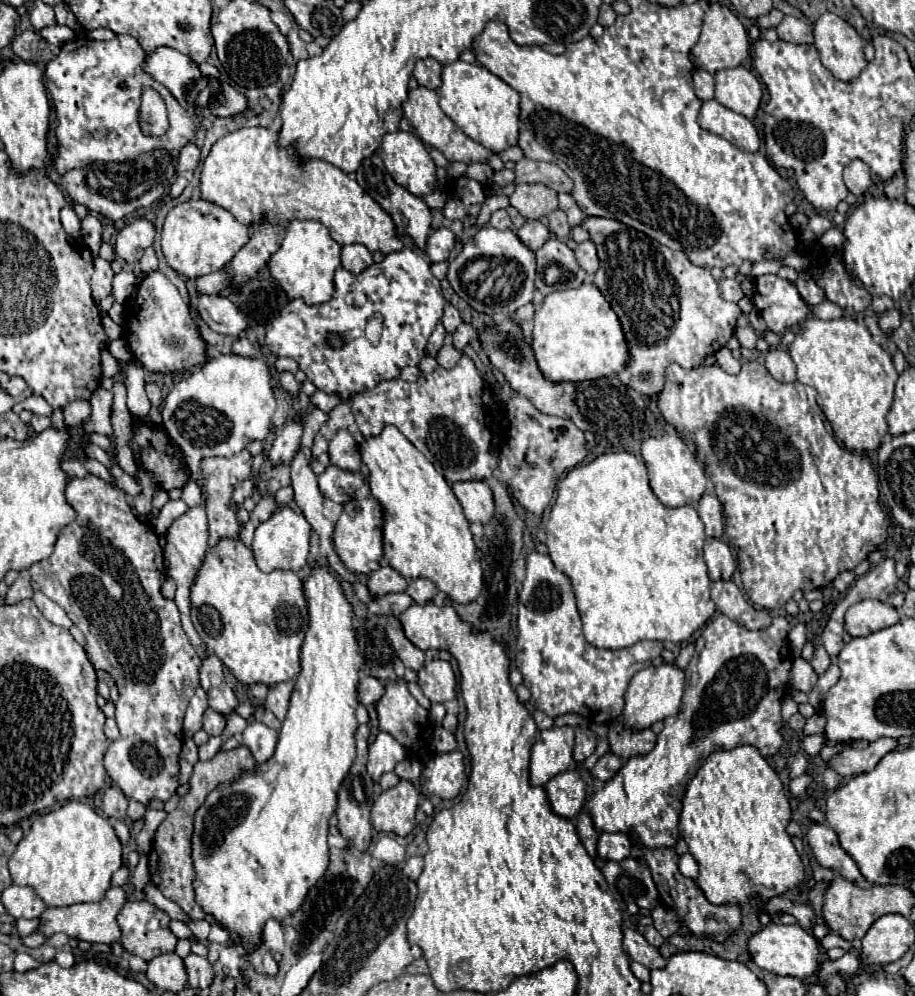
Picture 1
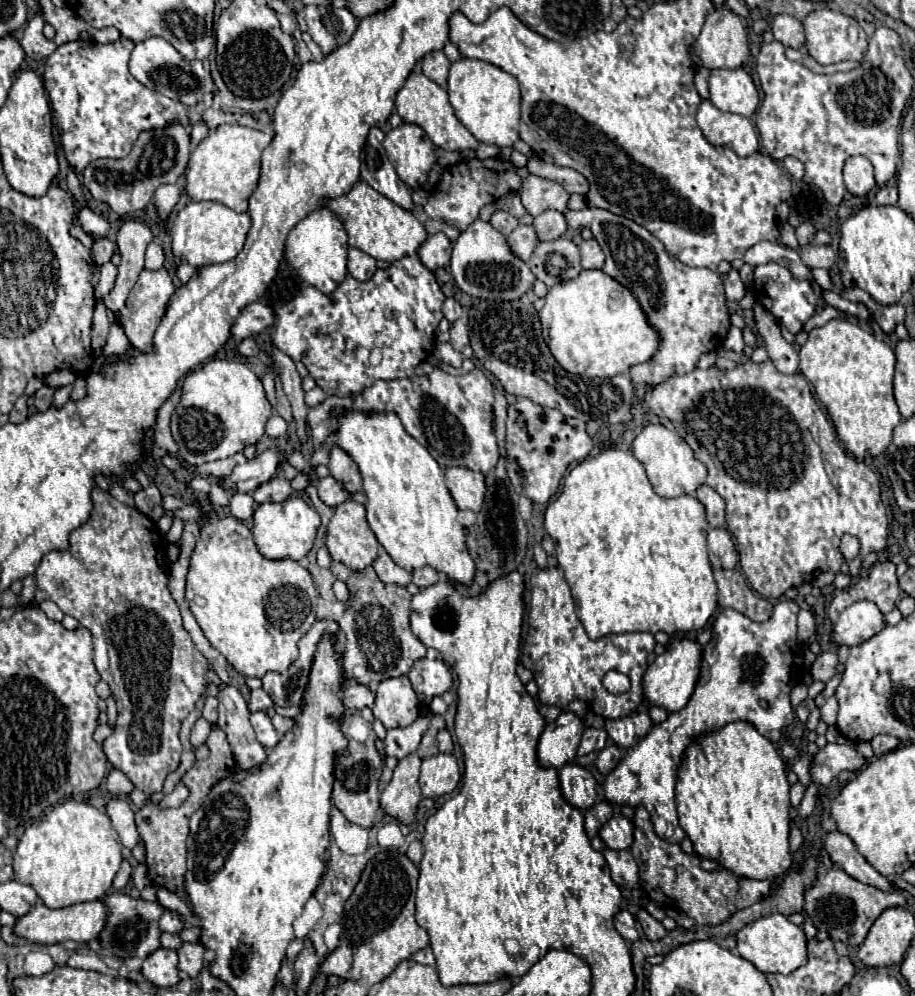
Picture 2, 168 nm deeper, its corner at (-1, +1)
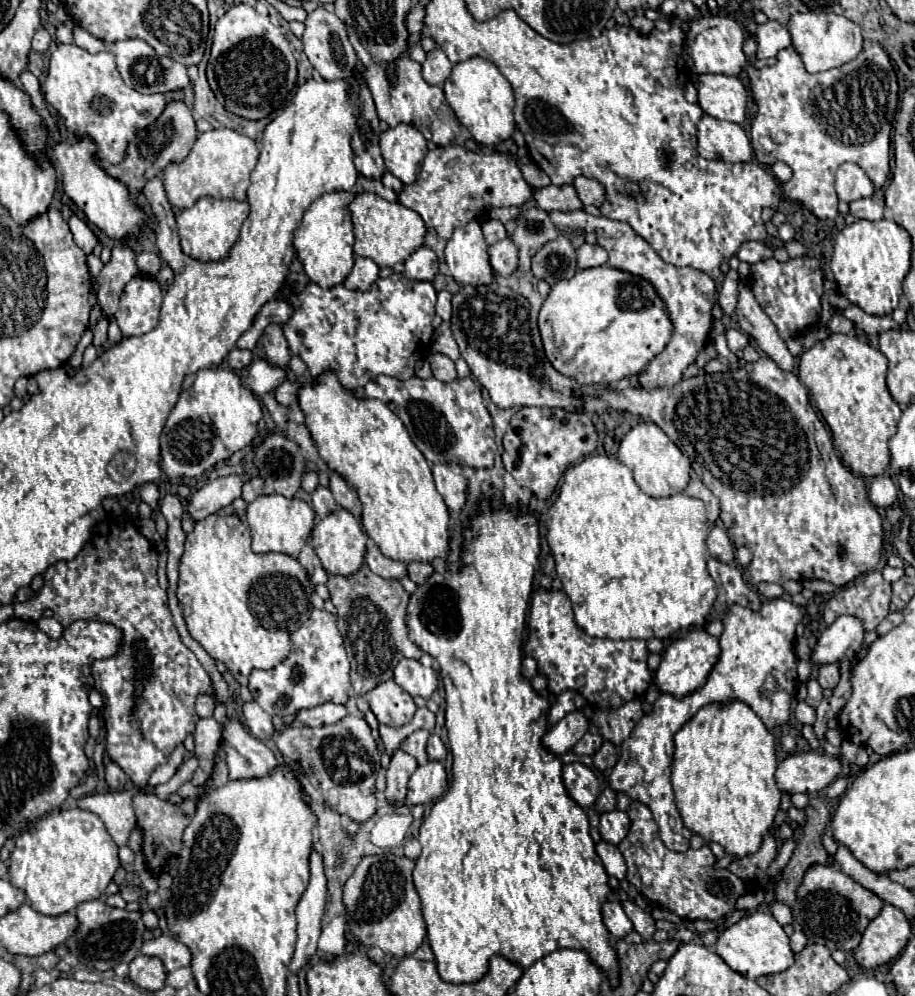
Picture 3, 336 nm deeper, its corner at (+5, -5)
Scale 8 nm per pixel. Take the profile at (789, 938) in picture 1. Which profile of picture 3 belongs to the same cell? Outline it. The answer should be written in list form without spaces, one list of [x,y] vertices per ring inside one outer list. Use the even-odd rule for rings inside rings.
[[[751,912],[741,918],[737,924],[729,926],[717,936],[715,952],[741,976],[759,978],[763,974],[783,972],[793,964],[793,952],[789,948],[789,936],[783,932],[781,924],[765,912]]]

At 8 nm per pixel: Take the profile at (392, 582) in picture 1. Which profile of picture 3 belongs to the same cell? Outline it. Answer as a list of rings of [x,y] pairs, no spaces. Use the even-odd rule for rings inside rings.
[[[369,538],[367,540],[367,554],[365,554],[365,562],[367,566],[383,576],[383,578],[393,578],[393,580],[401,580],[407,574],[407,566],[399,560],[391,560],[387,556],[381,554],[381,550],[375,546],[375,542]]]

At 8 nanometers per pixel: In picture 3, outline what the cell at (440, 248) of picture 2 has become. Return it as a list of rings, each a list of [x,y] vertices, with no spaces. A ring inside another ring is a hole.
[[[421,246],[409,256],[409,262],[405,262],[403,274],[415,282],[431,282],[437,274],[437,266],[439,262],[435,252],[427,246]]]

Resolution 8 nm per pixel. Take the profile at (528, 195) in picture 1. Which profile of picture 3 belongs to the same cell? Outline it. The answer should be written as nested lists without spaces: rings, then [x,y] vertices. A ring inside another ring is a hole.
[[[545,186],[541,190],[535,192],[535,202],[539,208],[543,208],[545,212],[551,210],[581,210],[583,202],[577,196],[575,186]]]

